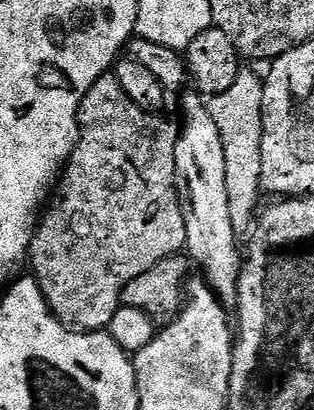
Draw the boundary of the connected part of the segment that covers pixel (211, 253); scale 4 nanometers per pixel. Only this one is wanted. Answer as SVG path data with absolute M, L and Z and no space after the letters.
M194 90L185 91L182 100L182 112L184 118L184 130L179 131L175 144L175 186L180 196L183 208L184 231L187 240L185 249L191 261L202 268L203 277L213 291L219 296L220 302L225 307L235 307L237 302L237 284L240 280L240 270L243 266L243 255L236 241L238 235L230 221L230 206L226 189L226 160L222 149L222 140L217 134L217 126L213 124L205 99Z

